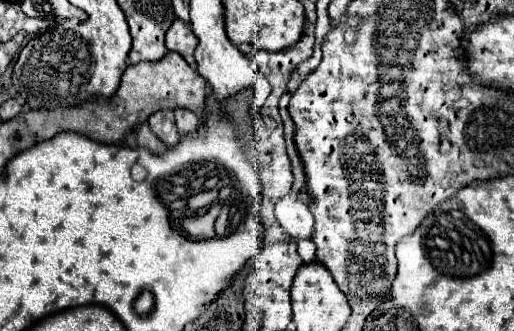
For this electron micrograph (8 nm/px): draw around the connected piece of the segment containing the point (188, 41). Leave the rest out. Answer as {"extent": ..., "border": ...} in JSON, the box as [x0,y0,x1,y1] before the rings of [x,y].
{"extent":[165,17,197,68],"border":[[[177,17],[177,20],[171,24],[171,28],[167,30],[167,36],[165,36],[165,46],[167,50],[173,50],[173,52],[179,52],[187,64],[191,68],[195,68],[195,58],[193,58],[193,52],[197,48],[197,36],[193,34],[193,30],[189,28],[189,24],[181,22]]]}

